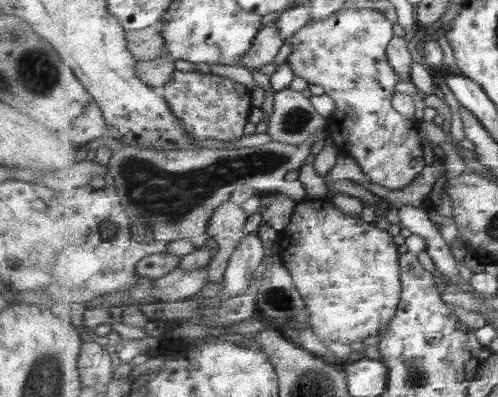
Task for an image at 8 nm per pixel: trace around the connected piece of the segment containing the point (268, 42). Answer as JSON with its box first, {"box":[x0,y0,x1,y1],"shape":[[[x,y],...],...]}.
{"box":[239,19,284,71],"shape":[[[276,19],[268,22],[264,28],[261,28],[257,38],[254,39],[254,46],[250,47],[250,51],[242,57],[239,66],[251,71],[272,64],[284,42],[276,26]]]}

